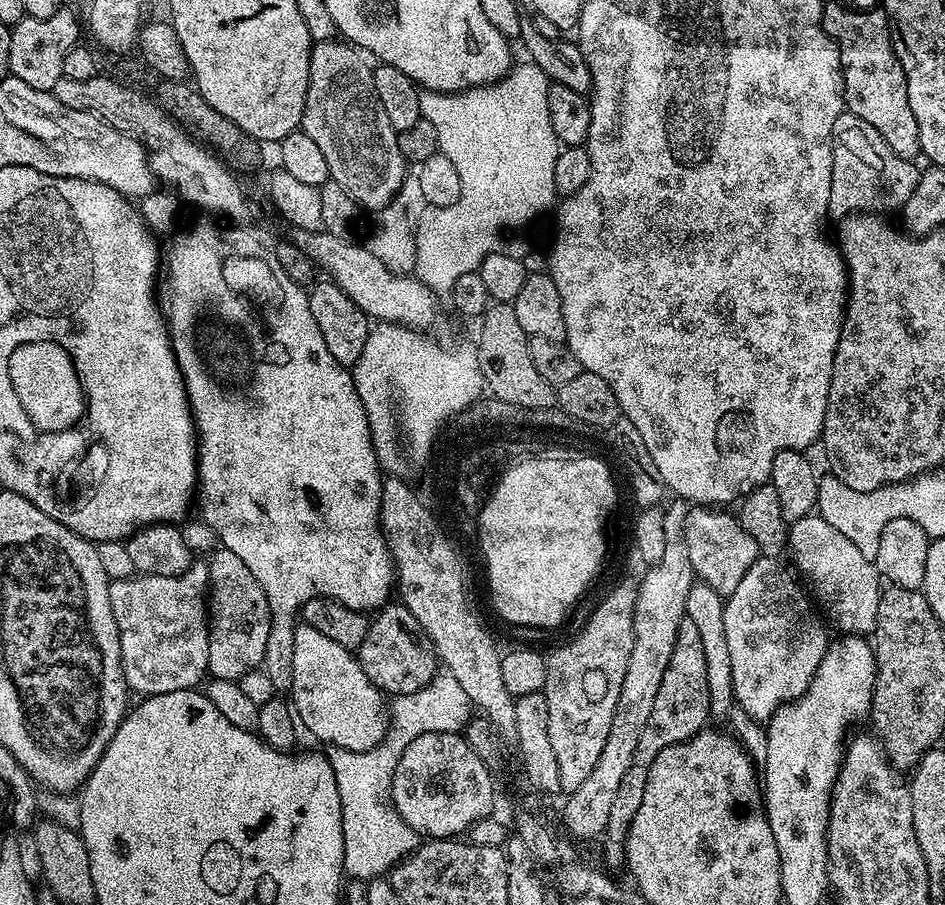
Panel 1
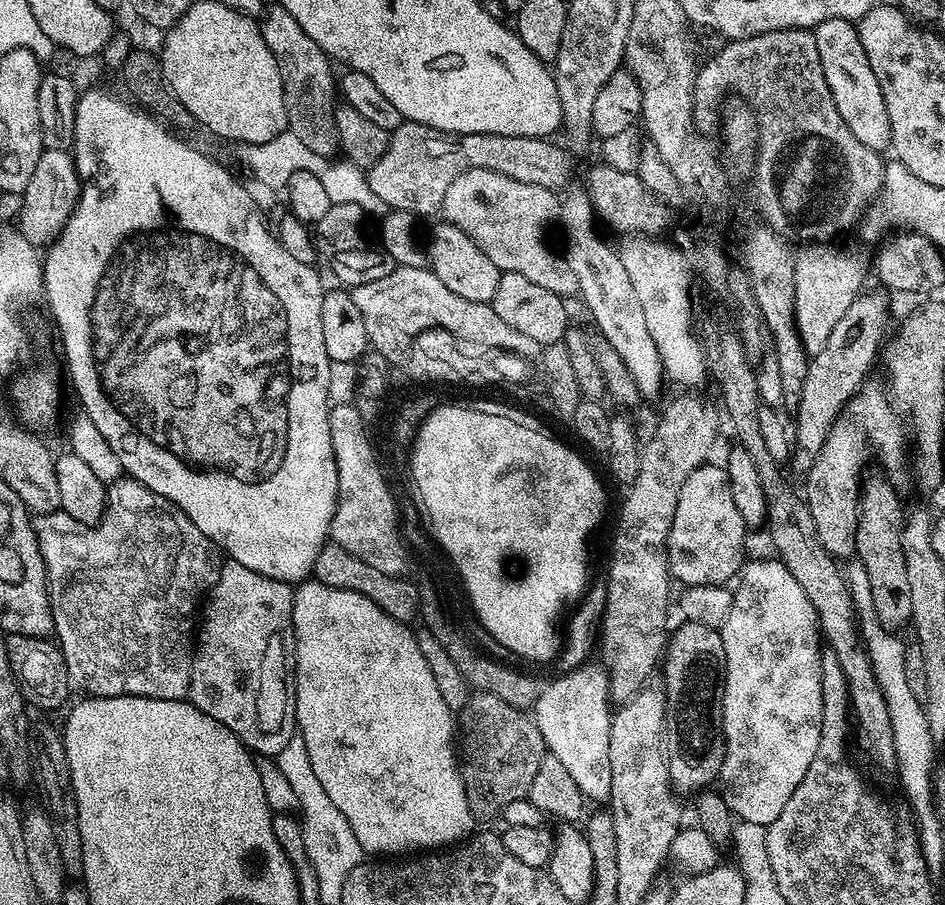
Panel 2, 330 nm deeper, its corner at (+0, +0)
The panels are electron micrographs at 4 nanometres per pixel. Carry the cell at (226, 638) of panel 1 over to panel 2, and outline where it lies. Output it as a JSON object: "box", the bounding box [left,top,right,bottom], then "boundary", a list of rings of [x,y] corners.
{"box":[187,559,298,758],"boundary":[[[225,559],[220,565],[218,582],[212,587],[211,592],[208,593],[206,603],[202,608],[204,621],[201,624],[199,621],[198,624],[198,639],[194,644],[190,690],[187,695],[187,699],[194,707],[206,714],[210,714],[210,718],[222,722],[222,726],[226,726],[231,730],[253,753],[273,758],[279,754],[282,746],[286,746],[286,742],[290,742],[290,738],[297,735],[298,732],[296,727],[296,635],[292,629],[293,591],[293,585],[287,580],[266,578],[266,574],[258,574],[258,570],[249,570],[247,566],[242,566],[242,562]]]}

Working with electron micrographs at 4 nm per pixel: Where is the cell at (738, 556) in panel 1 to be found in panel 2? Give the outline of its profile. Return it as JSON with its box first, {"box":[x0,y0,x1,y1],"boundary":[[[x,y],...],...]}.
{"box":[668,462,746,588],"boundary":[[[705,462],[700,464],[694,474],[690,474],[690,478],[686,478],[686,482],[682,482],[682,490],[678,494],[678,506],[674,506],[674,518],[670,522],[670,532],[668,534],[668,571],[673,581],[681,580],[681,585],[693,588],[694,586],[706,586],[707,584],[718,584],[721,586],[729,583],[728,579],[735,577],[741,571],[742,565],[745,563],[744,556],[744,535],[746,529],[742,522],[742,514],[738,514],[738,506],[734,506],[734,498],[730,494],[730,478],[726,474],[726,470],[719,463]]]}

